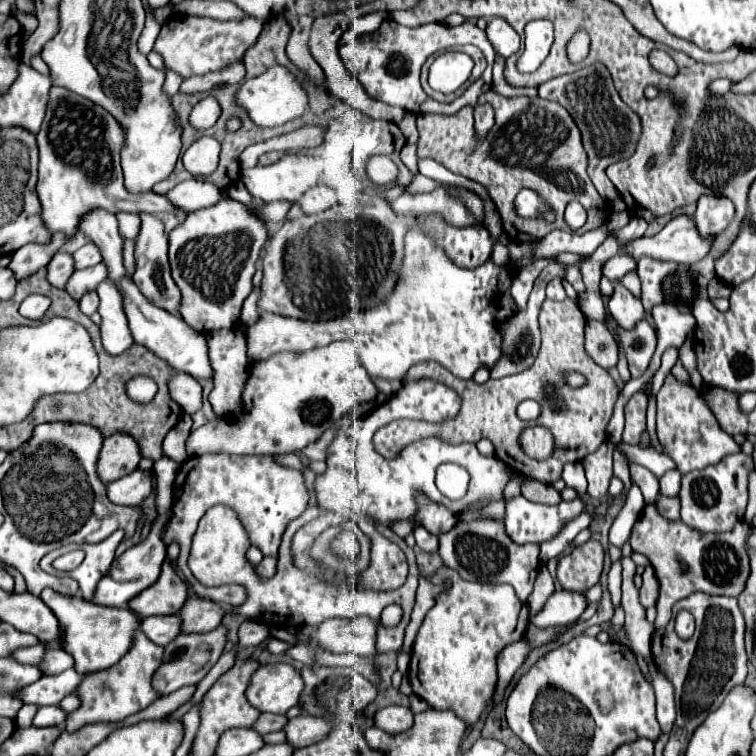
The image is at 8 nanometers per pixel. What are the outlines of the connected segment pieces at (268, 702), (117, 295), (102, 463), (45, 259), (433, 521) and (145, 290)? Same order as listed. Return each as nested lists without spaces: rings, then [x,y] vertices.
[[[270,663],[260,667],[248,687],[248,701],[270,713],[286,713],[298,705],[298,697],[304,691],[304,679],[300,671],[286,663]]]
[[[104,279],[96,293],[100,295],[100,307],[98,313],[102,315],[100,331],[102,331],[102,345],[108,353],[120,355],[130,345],[134,345],[134,337],[130,333],[124,303],[122,303],[122,291],[112,279]]]
[[[114,433],[104,439],[104,447],[98,459],[98,473],[102,481],[112,483],[132,473],[140,463],[140,445],[126,433]]]
[[[54,233],[52,239],[44,245],[40,243],[26,243],[24,247],[20,247],[18,251],[12,253],[12,261],[10,261],[10,269],[14,271],[16,279],[24,279],[28,277],[30,273],[36,273],[40,267],[48,265],[50,259],[54,257],[54,253],[64,245],[68,243],[72,237],[66,235],[66,233]]]
[[[422,491],[416,493],[416,521],[426,527],[432,535],[442,535],[448,529],[452,529],[458,523],[458,515],[452,519],[452,511],[446,509],[444,505],[430,501]]]
[[[138,213],[138,217],[142,219],[140,225],[140,233],[134,241],[136,249],[134,249],[134,257],[136,257],[136,273],[134,273],[134,283],[138,285],[138,289],[142,291],[142,295],[152,303],[158,305],[160,309],[168,311],[168,313],[178,313],[178,301],[180,301],[180,293],[178,287],[174,285],[172,277],[170,277],[170,265],[168,265],[168,235],[164,231],[164,223],[150,215],[150,213]]]

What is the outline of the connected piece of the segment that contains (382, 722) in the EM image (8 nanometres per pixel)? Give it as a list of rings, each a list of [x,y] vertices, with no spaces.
[[[392,705],[392,707],[384,707],[374,715],[374,723],[376,727],[388,731],[388,733],[400,733],[410,729],[414,719],[414,713],[404,707],[404,705]]]

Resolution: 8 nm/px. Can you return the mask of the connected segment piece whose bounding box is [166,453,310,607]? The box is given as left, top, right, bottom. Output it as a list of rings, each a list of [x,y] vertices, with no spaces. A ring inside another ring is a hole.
[[[208,453],[208,455],[188,457],[188,461],[180,465],[180,471],[174,481],[174,517],[168,521],[168,529],[166,529],[166,541],[180,543],[178,569],[184,573],[186,583],[202,599],[212,599],[216,603],[240,607],[246,601],[244,587],[232,585],[232,591],[216,591],[212,587],[204,587],[202,583],[196,581],[196,577],[188,567],[192,535],[196,533],[198,521],[216,503],[230,505],[232,509],[238,511],[242,519],[246,519],[246,529],[250,531],[252,545],[256,545],[264,555],[278,555],[282,533],[286,531],[288,521],[300,517],[300,513],[308,509],[308,499],[310,493],[306,489],[302,473],[278,467],[270,455]]]

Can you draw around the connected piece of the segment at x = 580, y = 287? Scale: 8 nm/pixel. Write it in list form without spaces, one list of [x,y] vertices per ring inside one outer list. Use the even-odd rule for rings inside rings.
[[[568,265],[566,279],[568,279],[568,283],[570,283],[570,285],[574,285],[576,293],[582,293],[582,291],[586,289],[586,287],[584,287],[584,283],[582,283],[582,275],[580,275],[580,271],[578,271],[578,267],[576,267],[576,265]]]

